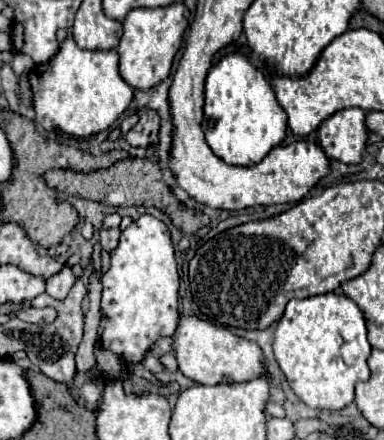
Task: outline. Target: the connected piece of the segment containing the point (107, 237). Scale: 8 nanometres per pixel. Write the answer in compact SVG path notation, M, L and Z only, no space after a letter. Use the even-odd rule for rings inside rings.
M99 228L99 236L101 236L101 246L103 250L107 252L113 252L119 244L119 236L121 236L121 230L119 228Z

